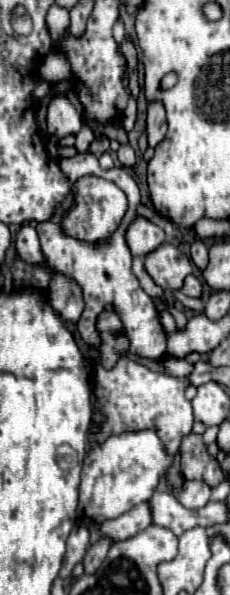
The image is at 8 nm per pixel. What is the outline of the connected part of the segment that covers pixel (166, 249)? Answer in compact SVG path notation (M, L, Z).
M163 243L145 255L145 269L161 289L181 289L183 279L191 273L191 261L175 245Z

